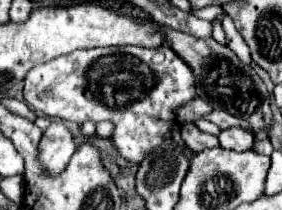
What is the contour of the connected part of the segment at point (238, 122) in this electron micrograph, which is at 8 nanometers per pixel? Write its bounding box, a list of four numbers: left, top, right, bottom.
[204,110,254,132]

